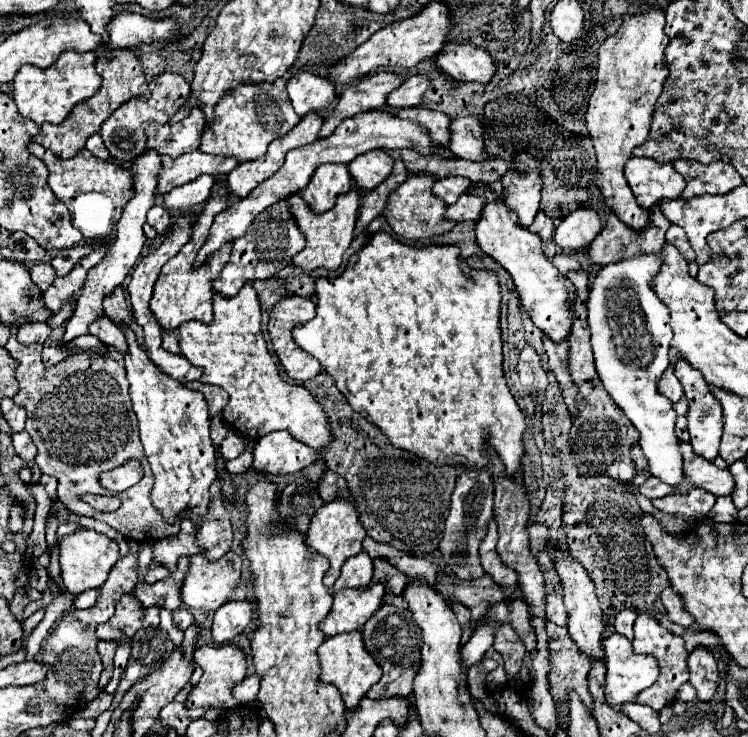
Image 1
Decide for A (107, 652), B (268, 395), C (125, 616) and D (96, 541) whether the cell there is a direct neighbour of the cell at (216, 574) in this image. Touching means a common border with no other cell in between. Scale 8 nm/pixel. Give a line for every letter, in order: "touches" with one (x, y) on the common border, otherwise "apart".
A: apart
B: apart
C: apart
D: apart

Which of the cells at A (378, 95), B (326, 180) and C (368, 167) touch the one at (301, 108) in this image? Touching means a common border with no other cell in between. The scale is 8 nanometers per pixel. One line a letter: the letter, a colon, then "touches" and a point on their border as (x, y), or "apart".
A: touches (334, 102)
B: apart
C: apart

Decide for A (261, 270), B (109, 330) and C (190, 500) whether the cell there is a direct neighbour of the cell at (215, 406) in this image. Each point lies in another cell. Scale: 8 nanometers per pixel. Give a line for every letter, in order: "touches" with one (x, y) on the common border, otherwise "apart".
A: apart
B: apart
C: touches (203, 396)

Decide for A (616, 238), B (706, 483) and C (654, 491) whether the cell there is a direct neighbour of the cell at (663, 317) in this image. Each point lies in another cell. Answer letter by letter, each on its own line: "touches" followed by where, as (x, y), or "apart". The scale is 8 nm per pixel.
A: touches (631, 255)
B: touches (682, 460)
C: touches (664, 481)

